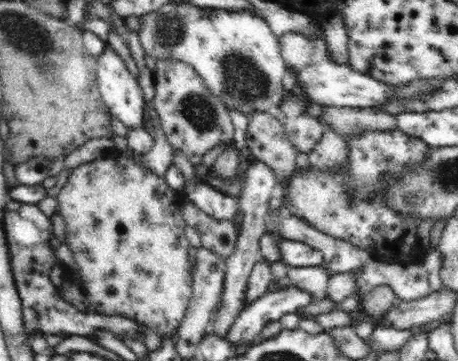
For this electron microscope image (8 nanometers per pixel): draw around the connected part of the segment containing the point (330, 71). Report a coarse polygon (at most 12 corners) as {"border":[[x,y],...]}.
{"border":[[281,34],[296,89],[322,107],[386,105],[396,86],[331,60],[325,36]]}

